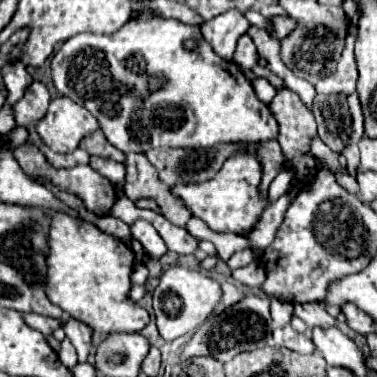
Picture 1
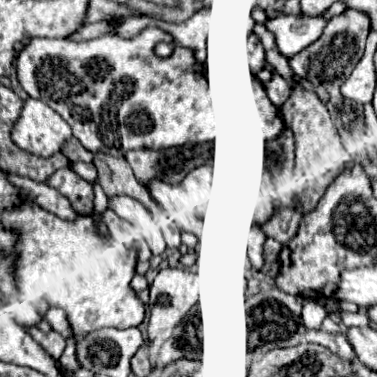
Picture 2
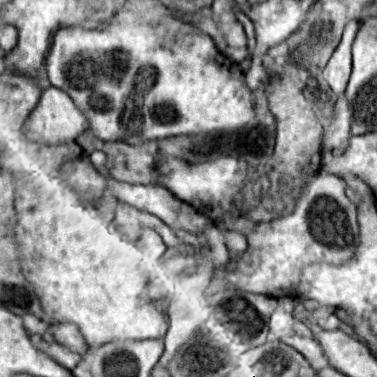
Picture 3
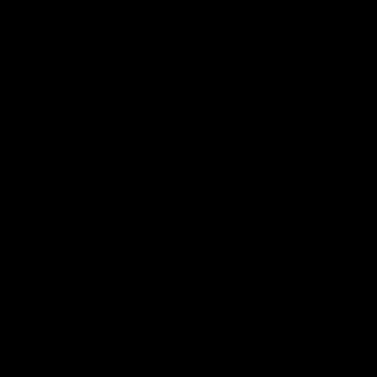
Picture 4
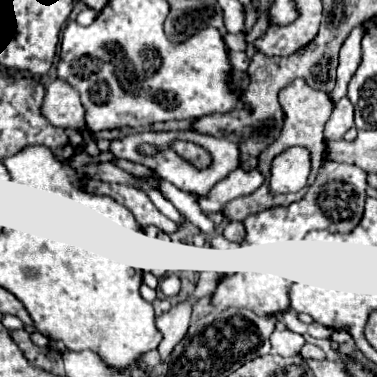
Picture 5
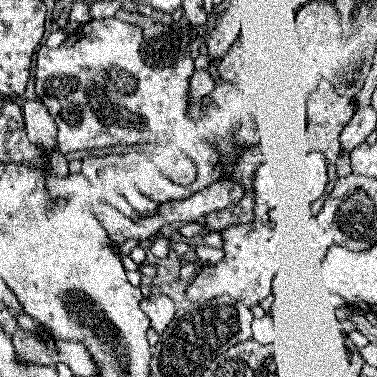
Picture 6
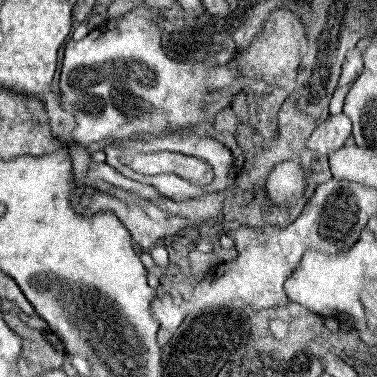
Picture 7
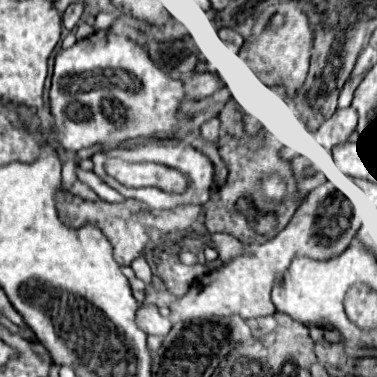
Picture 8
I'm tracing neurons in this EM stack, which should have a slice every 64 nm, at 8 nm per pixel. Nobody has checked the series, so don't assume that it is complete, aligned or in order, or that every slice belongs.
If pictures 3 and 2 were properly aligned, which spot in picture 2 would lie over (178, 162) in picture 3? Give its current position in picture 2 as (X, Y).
(155, 172)

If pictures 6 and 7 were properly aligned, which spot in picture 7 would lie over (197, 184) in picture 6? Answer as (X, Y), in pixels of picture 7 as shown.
(215, 185)

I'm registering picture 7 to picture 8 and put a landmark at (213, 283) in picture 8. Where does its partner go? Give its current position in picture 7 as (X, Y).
(227, 273)

